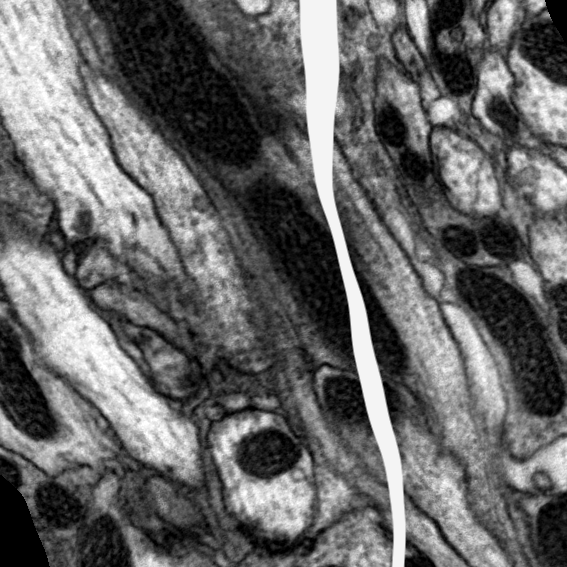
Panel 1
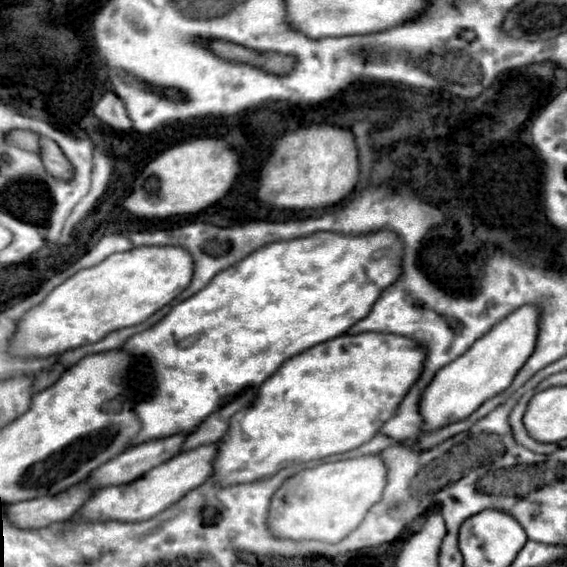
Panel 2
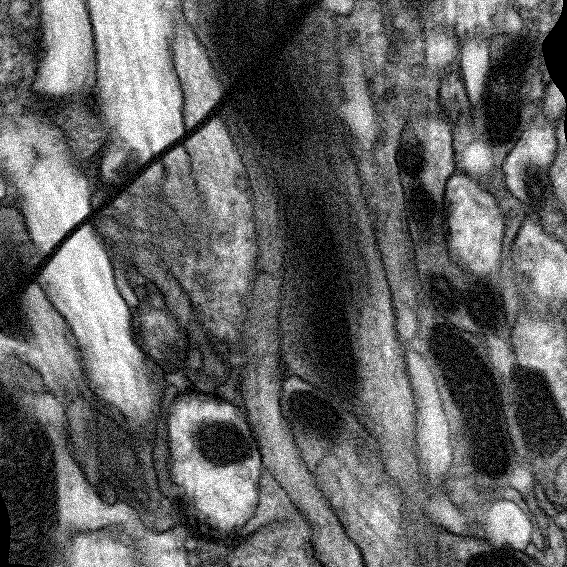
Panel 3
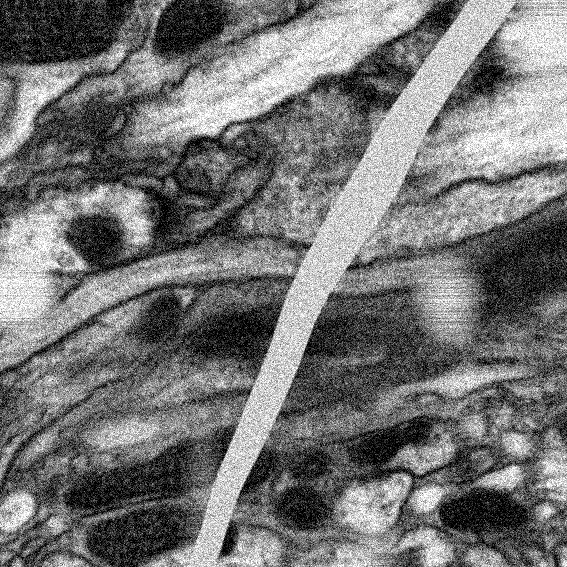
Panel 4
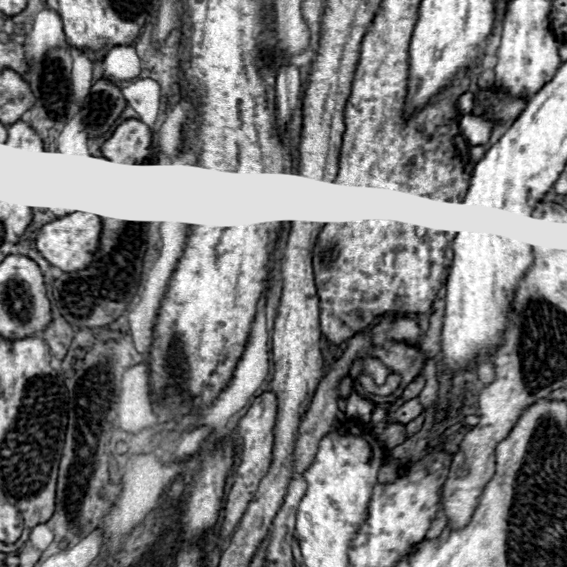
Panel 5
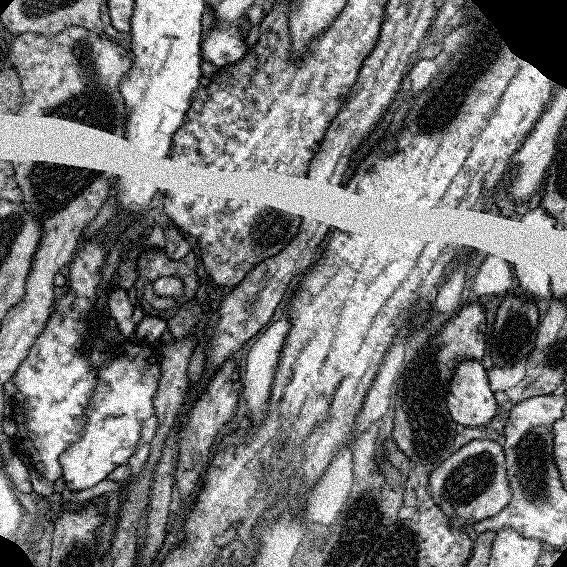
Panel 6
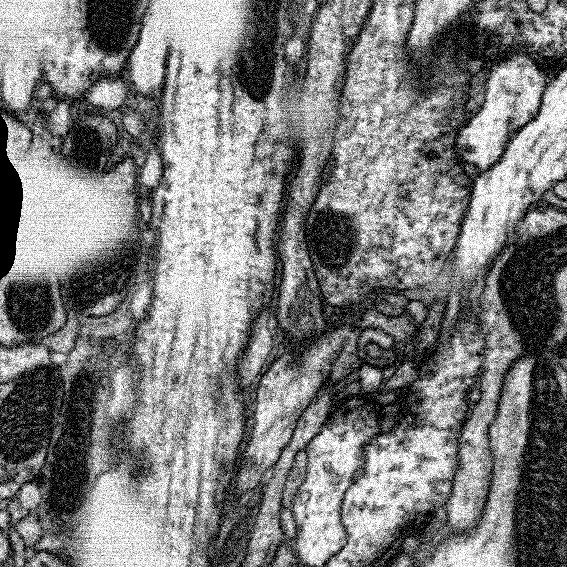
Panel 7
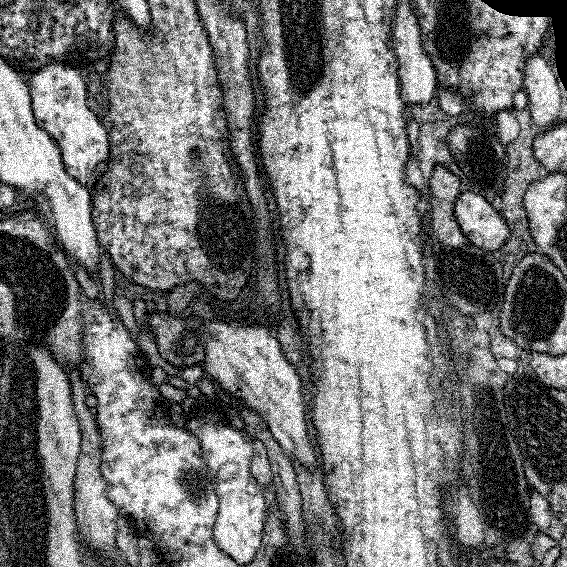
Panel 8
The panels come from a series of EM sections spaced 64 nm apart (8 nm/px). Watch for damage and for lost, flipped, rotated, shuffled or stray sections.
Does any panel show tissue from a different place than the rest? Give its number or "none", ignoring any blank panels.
2

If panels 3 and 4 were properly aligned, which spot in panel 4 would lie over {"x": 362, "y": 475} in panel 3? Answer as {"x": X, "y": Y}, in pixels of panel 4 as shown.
{"x": 96, "y": 365}

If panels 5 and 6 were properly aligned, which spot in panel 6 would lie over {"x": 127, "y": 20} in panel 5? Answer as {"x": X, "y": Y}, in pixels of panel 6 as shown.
{"x": 564, "y": 188}

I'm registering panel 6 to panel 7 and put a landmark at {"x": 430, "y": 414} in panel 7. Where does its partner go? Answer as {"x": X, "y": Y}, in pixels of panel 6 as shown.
{"x": 79, "y": 322}

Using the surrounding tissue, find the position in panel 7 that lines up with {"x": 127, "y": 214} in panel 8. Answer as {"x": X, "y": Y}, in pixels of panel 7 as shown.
{"x": 435, "y": 211}

